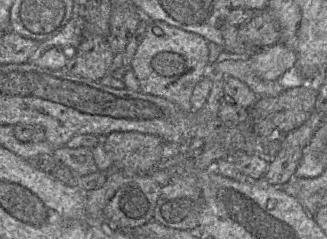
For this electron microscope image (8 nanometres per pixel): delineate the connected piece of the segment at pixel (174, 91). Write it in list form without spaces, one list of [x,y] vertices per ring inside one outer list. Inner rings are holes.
[[[148,21],[145,36],[130,64],[140,91],[163,97],[185,112],[192,111],[190,98],[198,81],[208,74],[208,41],[202,36],[164,21]]]

